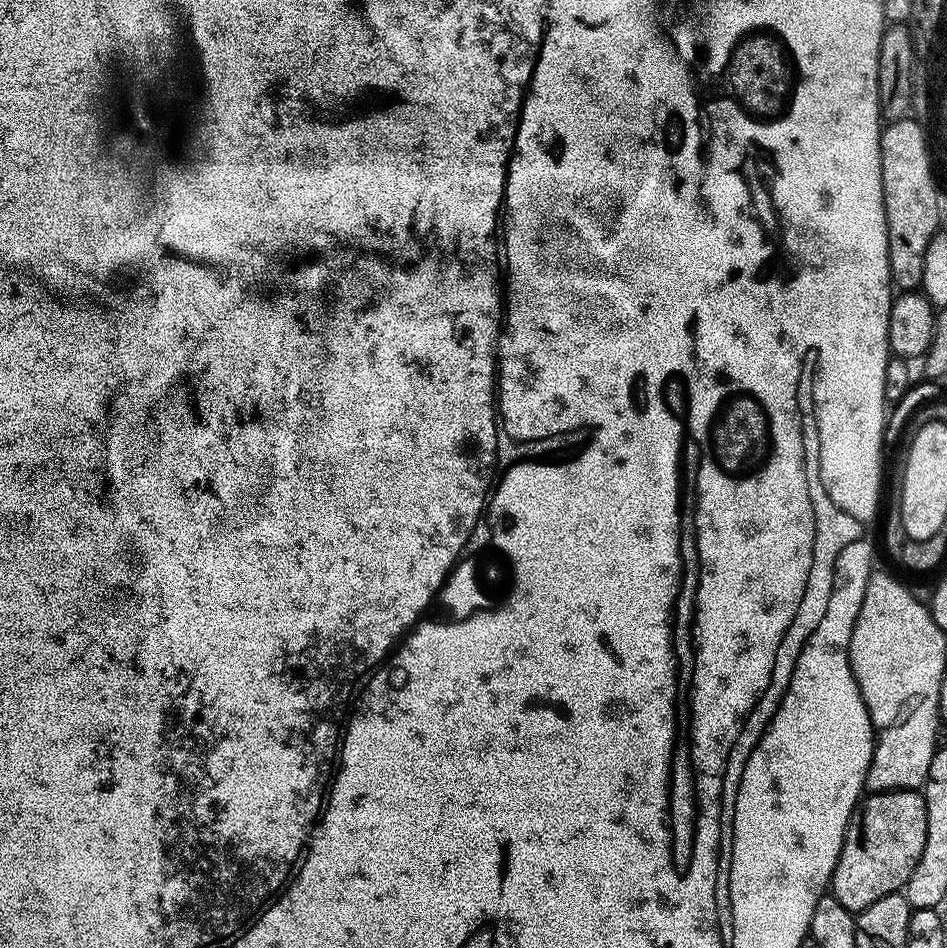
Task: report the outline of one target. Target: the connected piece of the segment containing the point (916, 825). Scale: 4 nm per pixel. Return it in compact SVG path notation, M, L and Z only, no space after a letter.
M923 791L869 795L848 824L844 849L832 875L830 895L838 898L846 910L859 914L870 910L874 902L882 902L882 898L903 893L914 870L918 870L918 862L922 862L927 837L928 804Z

